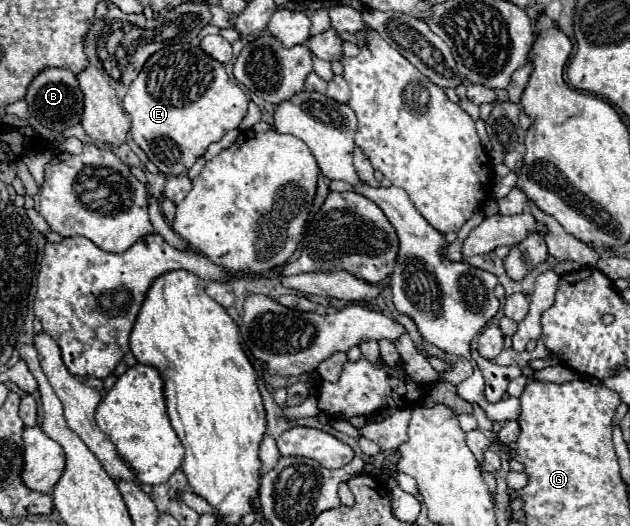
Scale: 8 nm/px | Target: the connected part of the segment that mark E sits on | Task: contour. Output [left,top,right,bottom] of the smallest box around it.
[124,43,248,175]

